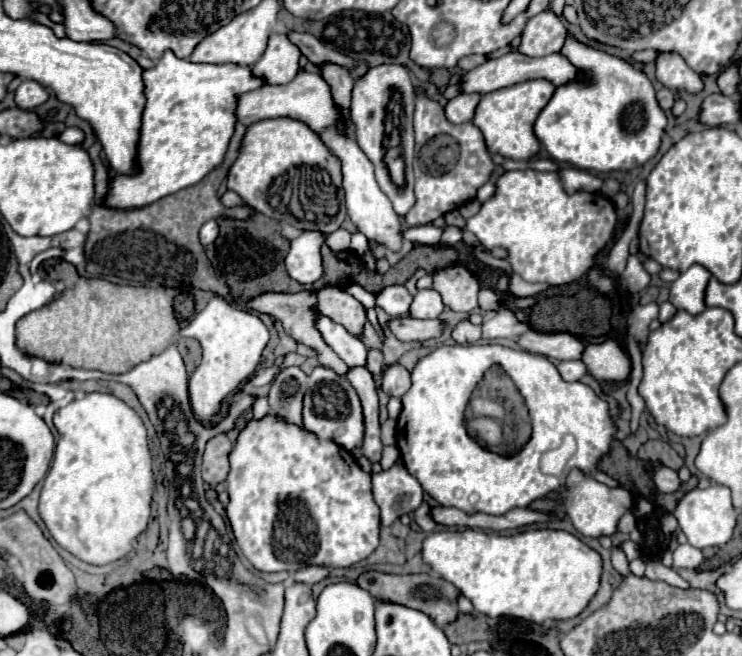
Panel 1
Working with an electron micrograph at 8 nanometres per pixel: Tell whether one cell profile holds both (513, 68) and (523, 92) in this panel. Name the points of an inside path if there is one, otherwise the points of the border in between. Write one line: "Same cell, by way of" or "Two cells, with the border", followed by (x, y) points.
Two cells, with the border (481, 96), (532, 79), (547, 79), (556, 86)

